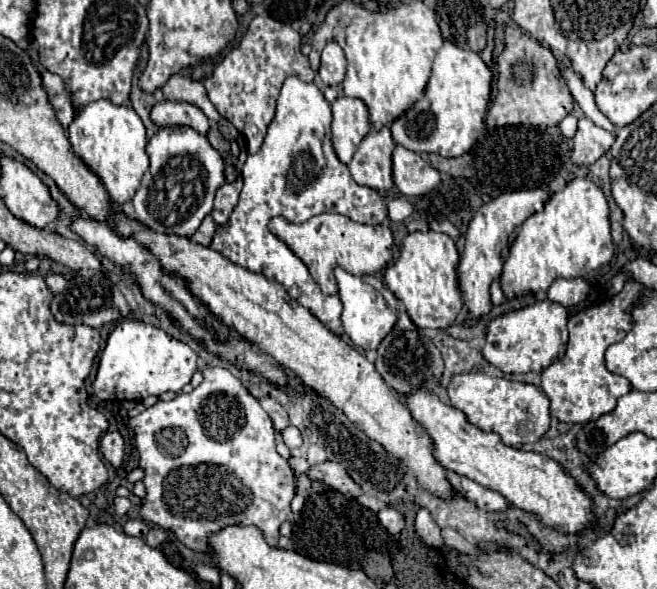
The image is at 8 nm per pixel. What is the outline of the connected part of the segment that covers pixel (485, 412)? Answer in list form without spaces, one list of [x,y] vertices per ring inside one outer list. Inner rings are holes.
[[[468,372],[462,376],[454,376],[448,386],[448,396],[452,406],[456,410],[462,410],[470,424],[478,426],[484,432],[500,434],[506,446],[538,442],[550,428],[550,400],[534,384],[494,378],[482,372]]]

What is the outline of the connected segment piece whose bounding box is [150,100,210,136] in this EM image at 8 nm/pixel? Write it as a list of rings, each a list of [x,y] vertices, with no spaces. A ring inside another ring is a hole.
[[[160,102],[152,108],[150,114],[152,122],[158,126],[190,126],[198,134],[206,136],[208,134],[208,118],[202,114],[200,108],[186,104],[186,102]]]

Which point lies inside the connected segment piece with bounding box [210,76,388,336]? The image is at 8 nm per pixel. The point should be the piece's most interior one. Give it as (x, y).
(296, 175)

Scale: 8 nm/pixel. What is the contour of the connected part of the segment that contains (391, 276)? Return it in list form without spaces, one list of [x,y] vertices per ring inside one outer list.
[[[410,232],[404,238],[402,252],[398,260],[388,264],[384,280],[388,290],[404,302],[412,322],[418,328],[448,328],[456,322],[462,310],[462,292],[458,288],[458,250],[454,240],[442,232]]]

